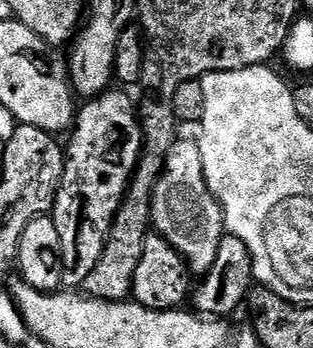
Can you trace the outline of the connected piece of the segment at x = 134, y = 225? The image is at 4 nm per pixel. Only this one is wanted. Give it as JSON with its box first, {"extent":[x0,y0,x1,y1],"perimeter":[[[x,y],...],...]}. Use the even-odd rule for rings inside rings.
{"extent":[80,102,175,303],"perimeter":[[[168,102],[145,103],[139,107],[139,124],[143,136],[143,150],[133,170],[129,188],[125,190],[123,201],[113,218],[103,253],[95,269],[87,273],[81,282],[80,290],[91,299],[102,299],[108,303],[124,303],[130,298],[133,290],[135,269],[139,269],[139,257],[143,257],[143,241],[151,234],[153,221],[153,189],[157,178],[164,170],[165,156],[175,142],[169,123],[173,119],[173,109]]]}

